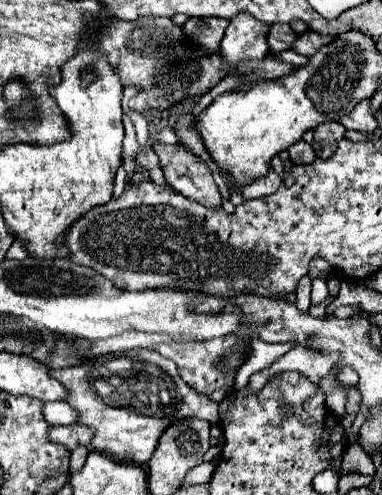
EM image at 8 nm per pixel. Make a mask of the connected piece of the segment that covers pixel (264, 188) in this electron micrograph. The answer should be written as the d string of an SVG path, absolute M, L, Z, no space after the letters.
M269 170L265 176L255 178L255 180L251 180L249 184L245 184L245 186L241 188L241 192L243 192L243 196L245 196L247 200L251 200L251 198L261 198L261 196L273 194L273 192L279 188L279 184L281 184L279 174L277 174L275 170Z

